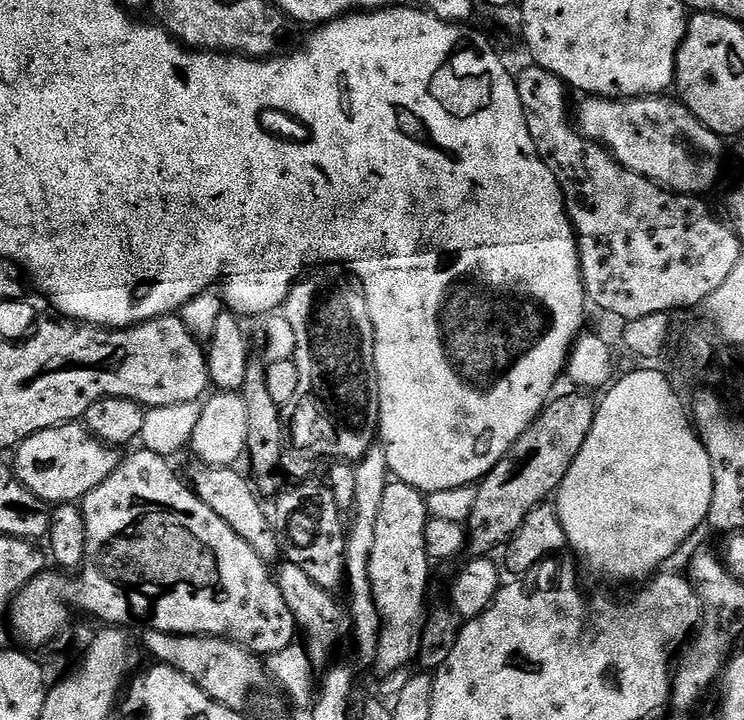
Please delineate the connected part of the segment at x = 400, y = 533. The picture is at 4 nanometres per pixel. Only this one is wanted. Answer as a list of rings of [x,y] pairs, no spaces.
[[[389,482],[382,494],[382,507],[378,509],[378,523],[374,525],[374,550],[370,550],[370,586],[374,594],[374,602],[380,611],[382,625],[374,668],[384,676],[415,661],[416,651],[420,645],[420,635],[424,632],[426,623],[424,599],[428,596],[428,564],[430,565],[430,557],[426,550],[426,526],[429,519],[425,493],[409,484]]]

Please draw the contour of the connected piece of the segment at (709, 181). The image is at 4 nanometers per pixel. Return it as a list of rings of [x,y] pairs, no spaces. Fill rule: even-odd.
[[[588,96],[587,98],[581,99],[584,101],[582,101],[577,108],[575,105],[574,123],[587,140],[592,140],[596,144],[601,144],[601,146],[626,170],[630,170],[639,176],[644,176],[648,180],[653,180],[653,182],[661,184],[664,188],[671,188],[673,192],[679,192],[681,194],[708,194],[704,192],[710,191],[711,188],[715,186],[716,179],[720,176],[720,159],[724,156],[725,141],[718,133],[710,131],[710,129],[708,129],[685,104],[680,103],[679,99],[668,99],[669,98],[665,98],[664,96],[638,96],[635,100],[605,100],[599,96]]]

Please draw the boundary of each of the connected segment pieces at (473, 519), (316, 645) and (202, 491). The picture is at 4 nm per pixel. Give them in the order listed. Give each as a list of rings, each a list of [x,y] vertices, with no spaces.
[[[588,394],[576,395],[580,396],[557,395],[549,402],[539,418],[524,431],[522,438],[514,442],[514,446],[504,455],[502,462],[498,462],[498,466],[494,466],[494,470],[490,470],[490,474],[480,481],[478,499],[474,501],[474,510],[466,521],[466,544],[470,552],[472,548],[473,557],[484,558],[492,554],[495,548],[503,549],[522,526],[526,514],[530,514],[530,510],[555,497],[559,492],[560,484],[566,478],[570,466],[574,466],[574,458],[578,458],[578,450],[582,450],[582,442],[586,442],[596,417],[597,401],[591,400],[588,397],[591,395]]]
[[[284,562],[280,566],[281,568],[277,567],[274,572],[276,585],[278,590],[282,590],[282,598],[286,602],[286,606],[290,606],[290,610],[294,614],[297,629],[302,636],[308,639],[306,649],[313,669],[327,669],[330,664],[328,655],[335,650],[336,644],[342,643],[344,639],[347,641],[352,635],[352,616],[341,601],[339,604],[335,600],[337,597],[333,593],[318,586],[318,582],[314,582],[314,578],[310,578],[310,574],[306,574],[302,565]]]
[[[196,466],[192,472],[192,480],[190,479],[190,487],[198,498],[202,498],[202,502],[206,502],[206,506],[210,506],[210,510],[214,510],[214,514],[218,514],[218,518],[222,518],[222,522],[226,522],[226,526],[230,526],[230,530],[234,530],[234,534],[238,534],[238,538],[250,542],[250,547],[254,550],[254,554],[258,554],[258,558],[262,558],[265,562],[273,562],[272,560],[276,559],[279,561],[281,559],[279,556],[282,556],[282,544],[280,548],[280,540],[276,537],[263,506],[260,505],[261,497],[253,481],[245,473],[244,477],[242,473],[236,471],[235,467]]]

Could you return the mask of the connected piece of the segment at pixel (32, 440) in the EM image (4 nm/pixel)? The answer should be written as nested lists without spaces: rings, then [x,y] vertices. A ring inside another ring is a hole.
[[[80,422],[42,430],[23,440],[14,455],[16,477],[49,506],[83,501],[114,474],[122,461],[117,449],[97,440]]]

